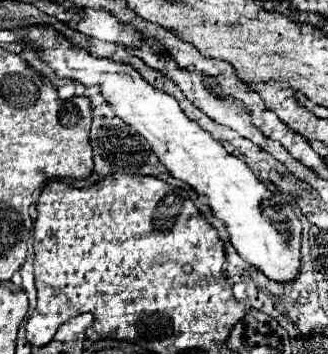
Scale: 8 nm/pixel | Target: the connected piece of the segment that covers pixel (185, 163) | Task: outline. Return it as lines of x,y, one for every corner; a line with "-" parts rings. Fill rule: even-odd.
48,26
22,28
16,32
30,40
36,54
44,58
60,78
78,80
84,86
100,84
102,94
114,112
148,140
152,152
160,158
166,170
176,180
186,182
196,194
208,196
208,206
212,208
214,216
224,222
232,246
250,266
258,268
274,282
296,280
302,262
302,224
292,206
262,184
246,162
228,154
218,140
198,126
198,122
190,120
180,110
176,98
152,88
132,66
108,58
94,58
86,50
72,46
64,36

